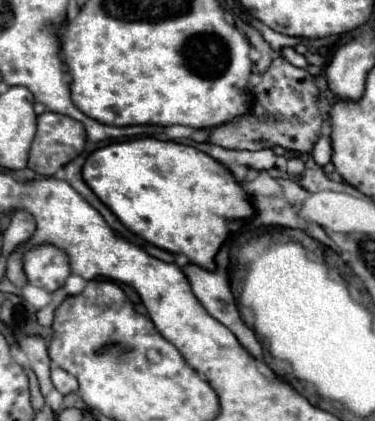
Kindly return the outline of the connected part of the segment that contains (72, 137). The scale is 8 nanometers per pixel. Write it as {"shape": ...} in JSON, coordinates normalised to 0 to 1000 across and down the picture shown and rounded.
{"shape":[[[123,264],[101,278],[101,311],[96,311],[91,340],[80,349],[75,401],[85,401],[91,411],[101,411],[112,420],[139,420],[139,416],[149,416],[149,406],[171,401],[176,387],[203,378],[219,363],[224,344],[229,344],[229,306],[213,287],[187,283],[181,273]]]}

